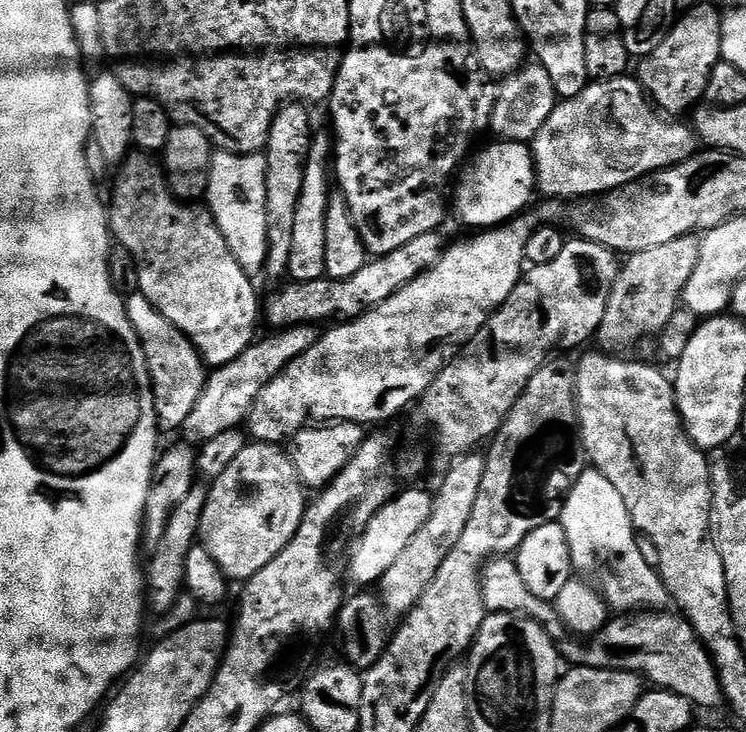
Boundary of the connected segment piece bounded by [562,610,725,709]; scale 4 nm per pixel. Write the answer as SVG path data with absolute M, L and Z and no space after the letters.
M640 610L635 614L617 615L587 642L580 638L568 638L572 640L562 644L563 659L569 665L582 668L634 672L649 685L686 698L697 709L723 705L724 694L716 667L696 631L688 625L683 615L671 616L660 611L664 610Z

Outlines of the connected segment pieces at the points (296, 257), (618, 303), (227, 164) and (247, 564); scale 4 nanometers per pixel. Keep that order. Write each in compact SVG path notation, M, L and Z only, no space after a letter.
M317 131L313 135L306 166L306 182L302 182L302 198L298 198L298 210L294 214L294 239L290 242L288 276L297 284L325 279L326 206L330 195L330 161L334 156L333 137L325 132Z
M696 234L674 238L674 242L662 242L662 246L653 246L651 250L631 253L621 263L598 333L599 347L605 353L624 354L643 336L659 337L662 326L681 307L686 282L690 282L690 274L698 266L700 241Z
M217 151L212 157L207 207L230 246L230 254L249 274L263 273L266 262L266 158L262 154L239 156Z
M245 443L243 450L208 488L199 539L214 554L229 581L247 582L296 537L310 500L287 451L278 444Z

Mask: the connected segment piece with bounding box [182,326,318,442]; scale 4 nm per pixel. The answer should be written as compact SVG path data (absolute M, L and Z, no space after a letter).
M297 326L285 328L272 334L269 340L257 339L234 362L215 369L205 379L204 389L190 414L186 418L182 432L192 442L203 442L210 438L218 438L218 434L239 429L248 417L248 411L252 408L262 394L262 390L273 378L294 358L301 356L310 346L314 346L318 339L317 329L312 326Z

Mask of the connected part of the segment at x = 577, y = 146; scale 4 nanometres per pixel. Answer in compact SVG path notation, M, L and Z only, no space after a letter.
M625 74L612 80L590 82L578 98L560 100L550 118L546 118L546 126L542 126L530 142L539 195L565 202L575 198L596 198L689 160L698 151L698 137L689 125L687 128L676 120L679 119L661 112L648 99L635 75Z

